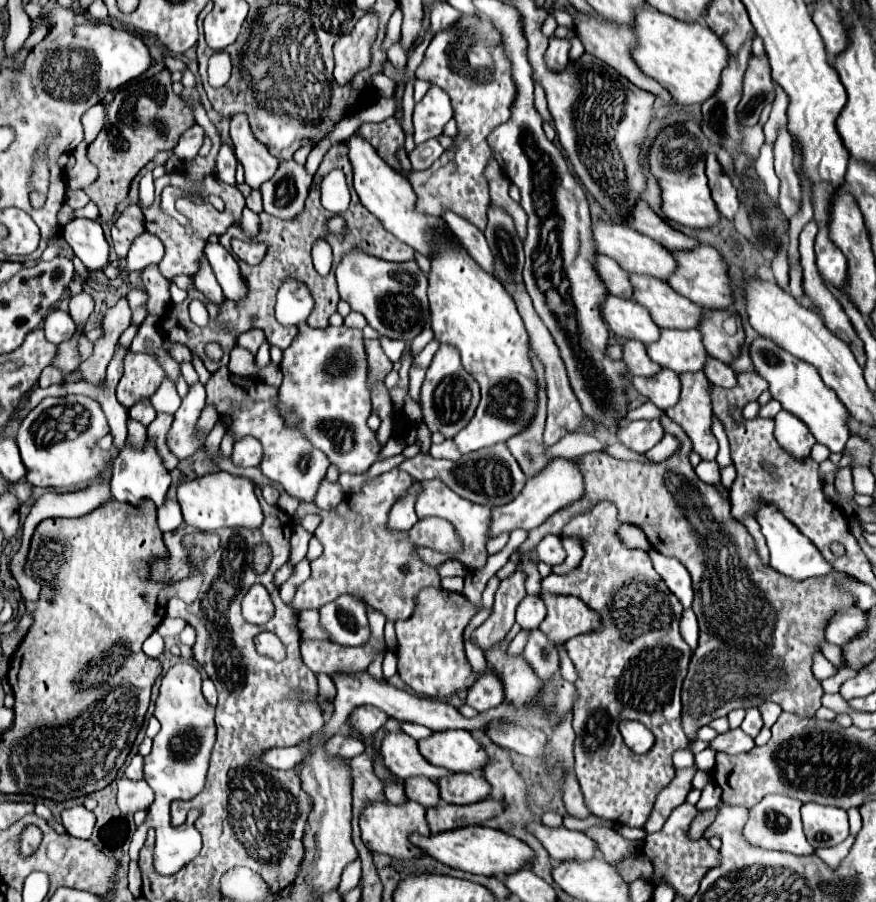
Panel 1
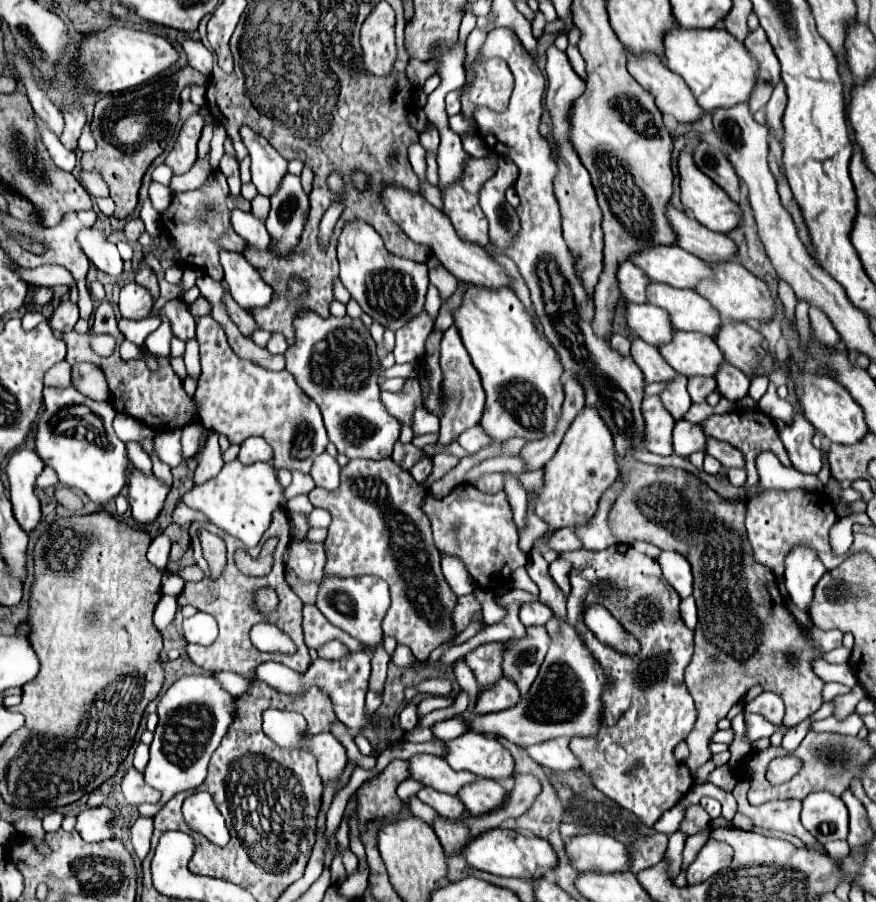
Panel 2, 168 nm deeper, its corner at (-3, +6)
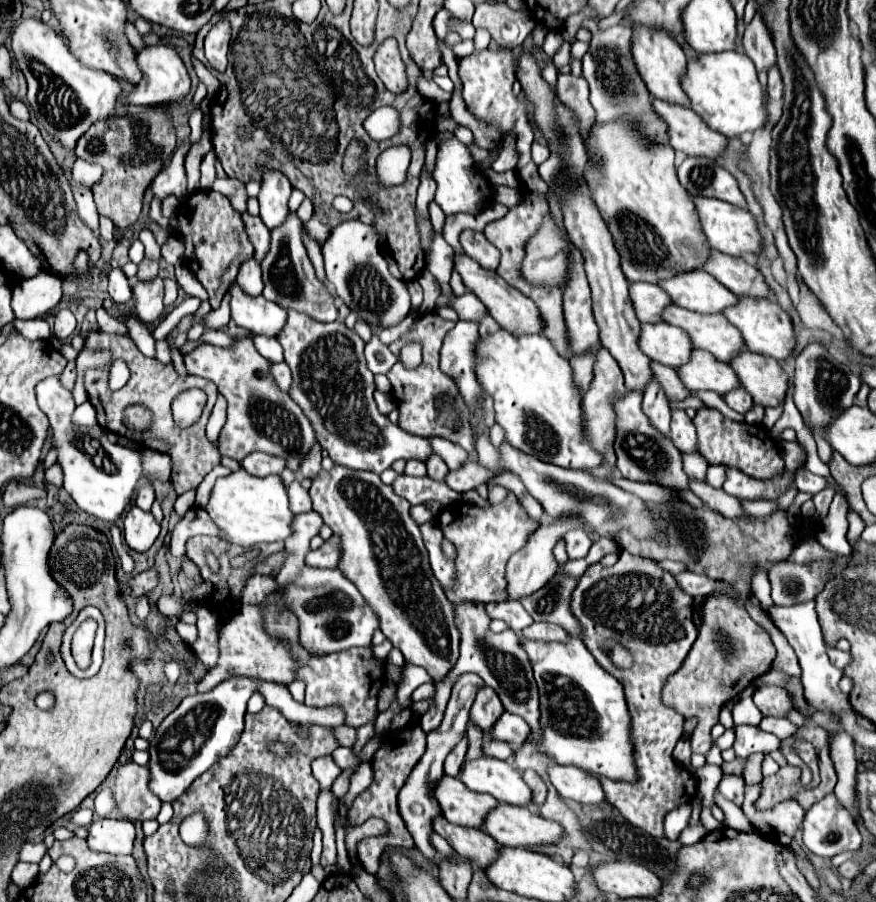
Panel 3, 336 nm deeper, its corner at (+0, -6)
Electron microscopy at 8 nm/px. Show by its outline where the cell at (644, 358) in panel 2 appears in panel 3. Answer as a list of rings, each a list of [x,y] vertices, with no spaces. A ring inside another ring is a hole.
[[[652,361],[650,363],[650,369],[652,369],[652,379],[656,383],[660,383],[660,387],[664,389],[664,393],[668,395],[668,399],[674,399],[674,401],[682,401],[688,397],[688,391],[686,387],[678,381],[678,373],[674,367],[668,367],[668,365],[662,365],[658,361]]]

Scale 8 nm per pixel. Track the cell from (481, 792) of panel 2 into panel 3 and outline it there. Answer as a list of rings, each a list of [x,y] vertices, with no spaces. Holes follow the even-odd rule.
[[[496,805],[484,819],[484,833],[494,837],[504,847],[534,847],[556,843],[562,837],[562,827],[542,819],[528,807]]]

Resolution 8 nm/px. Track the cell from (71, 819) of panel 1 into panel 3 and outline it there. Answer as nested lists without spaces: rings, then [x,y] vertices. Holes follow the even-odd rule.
[[[96,819],[88,827],[90,851],[104,851],[112,855],[130,855],[134,845],[134,825],[130,819]]]

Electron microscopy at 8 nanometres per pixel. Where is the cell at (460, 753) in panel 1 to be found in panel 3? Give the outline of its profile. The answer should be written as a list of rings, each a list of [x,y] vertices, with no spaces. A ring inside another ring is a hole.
[[[478,757],[464,761],[458,779],[472,791],[490,793],[500,803],[530,805],[530,789],[522,781],[522,773],[508,761],[496,757]]]

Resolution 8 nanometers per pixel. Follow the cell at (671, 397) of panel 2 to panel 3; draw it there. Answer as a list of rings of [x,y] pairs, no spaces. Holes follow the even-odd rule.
[[[682,409],[672,411],[672,431],[670,431],[670,439],[674,441],[676,449],[680,449],[682,453],[698,451],[696,449],[696,429],[694,429],[690,417]]]

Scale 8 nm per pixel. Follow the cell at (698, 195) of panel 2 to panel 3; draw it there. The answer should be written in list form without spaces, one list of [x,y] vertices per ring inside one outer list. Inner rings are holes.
[[[692,197],[692,199],[696,205],[696,211],[698,211],[698,217],[700,217],[702,231],[712,249],[718,249],[718,251],[722,251],[726,255],[734,255],[734,257],[740,257],[744,251],[748,251],[748,253],[760,251],[760,247],[762,247],[760,233],[758,233],[754,217],[746,209],[738,209],[730,203],[724,203],[720,199],[710,199],[710,197]]]

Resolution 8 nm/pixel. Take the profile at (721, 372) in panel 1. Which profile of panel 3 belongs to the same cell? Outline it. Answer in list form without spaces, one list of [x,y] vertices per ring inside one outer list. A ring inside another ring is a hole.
[[[736,387],[736,389],[732,389],[730,393],[726,393],[724,395],[724,401],[726,401],[726,405],[728,407],[732,407],[734,411],[738,411],[738,413],[746,413],[750,407],[752,407],[752,397],[746,393],[746,389],[744,387]]]

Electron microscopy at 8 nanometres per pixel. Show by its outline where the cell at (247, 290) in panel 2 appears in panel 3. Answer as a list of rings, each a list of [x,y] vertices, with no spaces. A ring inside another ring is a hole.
[[[238,283],[230,285],[230,309],[238,327],[244,327],[256,335],[276,337],[278,329],[286,323],[286,309],[268,301],[264,295],[252,297],[244,293]]]

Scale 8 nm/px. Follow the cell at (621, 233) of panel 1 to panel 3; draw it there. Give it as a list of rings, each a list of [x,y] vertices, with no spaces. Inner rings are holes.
[[[702,269],[682,271],[658,281],[658,285],[670,295],[672,303],[698,313],[720,313],[736,303],[736,295]]]

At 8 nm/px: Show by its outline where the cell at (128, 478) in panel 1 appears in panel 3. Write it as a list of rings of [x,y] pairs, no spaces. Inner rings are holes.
[[[130,507],[124,519],[124,539],[134,551],[148,551],[156,537],[160,535],[160,523],[154,519],[150,511],[140,507]]]

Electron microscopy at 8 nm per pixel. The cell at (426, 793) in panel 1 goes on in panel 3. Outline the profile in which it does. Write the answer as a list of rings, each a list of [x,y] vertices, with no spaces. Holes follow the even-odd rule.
[[[434,817],[432,827],[438,835],[442,835],[458,855],[464,855],[468,859],[478,861],[478,865],[482,869],[486,869],[486,865],[490,865],[490,861],[494,861],[500,845],[486,835],[482,829],[468,829],[462,825],[454,825],[450,821],[446,821],[444,817]]]

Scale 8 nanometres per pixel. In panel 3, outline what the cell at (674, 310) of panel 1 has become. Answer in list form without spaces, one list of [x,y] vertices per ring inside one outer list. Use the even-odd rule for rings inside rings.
[[[668,305],[662,311],[662,319],[684,329],[696,349],[710,351],[718,361],[730,363],[730,359],[742,351],[742,337],[738,329],[720,313],[704,315],[678,305]]]

